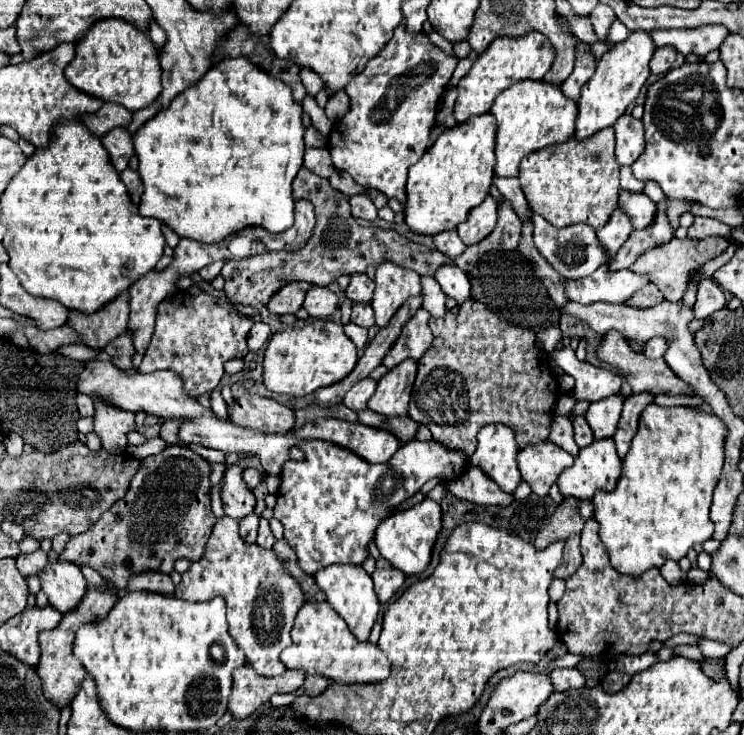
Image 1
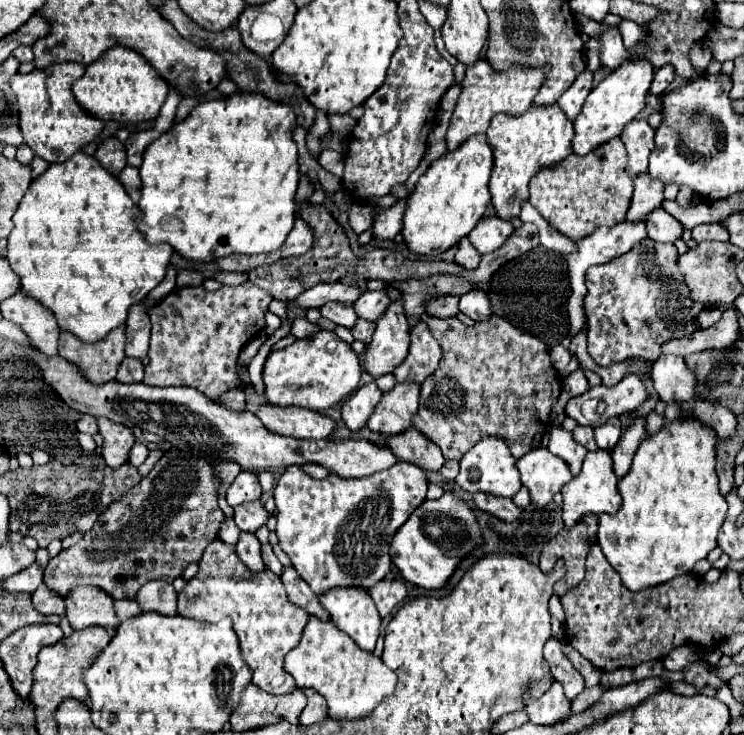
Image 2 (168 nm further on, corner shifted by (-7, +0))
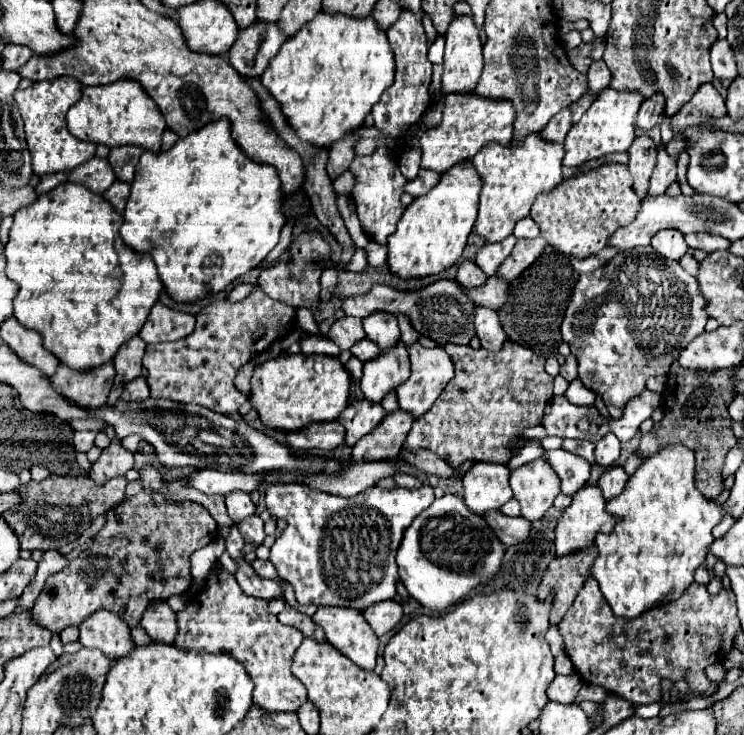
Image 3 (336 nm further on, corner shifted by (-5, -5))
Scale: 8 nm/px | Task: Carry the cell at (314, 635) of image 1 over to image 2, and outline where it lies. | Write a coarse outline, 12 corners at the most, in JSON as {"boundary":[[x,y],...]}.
{"boundary":[[330,619],[308,621],[284,667],[334,719],[370,715],[396,673]]}

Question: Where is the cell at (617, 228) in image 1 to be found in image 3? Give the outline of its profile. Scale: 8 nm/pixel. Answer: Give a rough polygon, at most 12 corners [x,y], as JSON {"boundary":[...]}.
{"boundary":[[658,148],[648,196],[664,194],[676,182],[678,160]]}

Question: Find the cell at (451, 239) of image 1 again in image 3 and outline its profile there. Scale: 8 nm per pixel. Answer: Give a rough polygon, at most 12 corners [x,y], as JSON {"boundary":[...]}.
{"boundary":[[462,262],[456,282],[464,288],[486,284],[488,276],[474,264]]}

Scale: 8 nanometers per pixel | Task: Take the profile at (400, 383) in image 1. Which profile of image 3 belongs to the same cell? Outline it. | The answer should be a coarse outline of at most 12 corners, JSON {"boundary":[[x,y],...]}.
{"boundary":[[408,412],[386,416],[352,448],[352,462],[400,456],[412,428]]}

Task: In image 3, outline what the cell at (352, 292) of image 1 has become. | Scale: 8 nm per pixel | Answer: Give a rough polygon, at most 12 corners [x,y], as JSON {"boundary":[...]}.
{"boundary":[[386,312],[364,318],[366,336],[380,350],[400,342],[398,318]]}

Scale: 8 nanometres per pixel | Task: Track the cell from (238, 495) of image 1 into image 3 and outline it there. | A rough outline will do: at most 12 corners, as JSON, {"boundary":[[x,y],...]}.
{"boundary":[[260,516],[238,524],[248,544],[260,546],[266,538]]}

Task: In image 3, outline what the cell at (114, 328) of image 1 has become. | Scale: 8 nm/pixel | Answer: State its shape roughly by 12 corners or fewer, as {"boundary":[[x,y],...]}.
{"boundary":[[112,362],[88,372],[60,364],[50,382],[86,410],[106,406]]}

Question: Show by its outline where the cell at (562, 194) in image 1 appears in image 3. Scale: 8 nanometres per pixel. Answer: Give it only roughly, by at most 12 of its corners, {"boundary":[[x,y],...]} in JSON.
{"boundary":[[622,164],[562,180],[530,218],[588,258],[640,208]]}

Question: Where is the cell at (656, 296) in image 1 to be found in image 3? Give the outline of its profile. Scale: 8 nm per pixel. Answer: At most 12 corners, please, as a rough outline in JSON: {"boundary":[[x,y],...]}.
{"boundary":[[652,246],[580,276],[560,332],[612,418],[710,318]]}

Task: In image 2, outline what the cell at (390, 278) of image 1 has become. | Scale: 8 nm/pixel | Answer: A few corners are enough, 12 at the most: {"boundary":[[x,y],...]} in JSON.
{"boundary":[[404,299],[376,321],[364,363],[370,375],[392,373],[410,345]]}

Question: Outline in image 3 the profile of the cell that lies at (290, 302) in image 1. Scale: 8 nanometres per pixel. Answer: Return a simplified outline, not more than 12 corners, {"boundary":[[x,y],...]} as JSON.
{"boundary":[[456,280],[418,292],[374,286],[350,316],[404,314],[436,344],[470,344],[476,304]]}

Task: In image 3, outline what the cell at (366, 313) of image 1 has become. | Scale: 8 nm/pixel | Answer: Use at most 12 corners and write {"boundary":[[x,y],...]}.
{"boundary":[[364,338],[350,348],[360,362],[380,356],[380,348]]}

